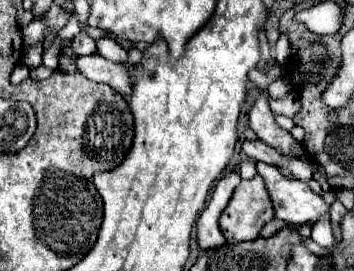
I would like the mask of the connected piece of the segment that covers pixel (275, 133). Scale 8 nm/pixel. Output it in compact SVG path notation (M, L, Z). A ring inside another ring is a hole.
M261 93L257 103L253 105L251 113L249 113L249 127L255 131L255 135L265 141L269 147L275 147L281 153L289 153L289 151L299 151L299 157L307 157L303 151L303 145L297 143L287 131L283 131L277 123L275 123L275 115L269 109L267 103L267 95Z

